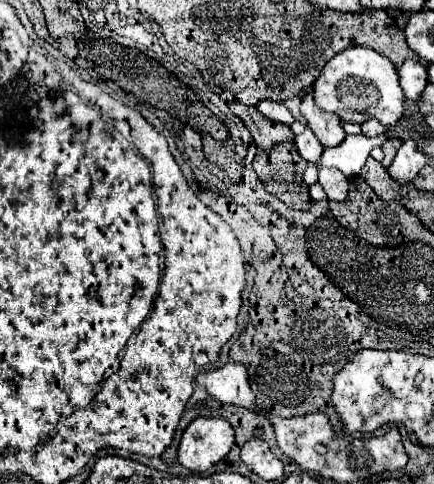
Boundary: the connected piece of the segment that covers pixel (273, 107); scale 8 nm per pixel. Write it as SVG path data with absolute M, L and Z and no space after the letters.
M263 100L263 102L259 102L257 110L259 110L263 116L271 118L273 122L281 122L281 124L287 124L287 126L291 126L291 124L295 122L293 114L291 114L291 112L289 112L289 110L287 110L283 104L279 104L279 102Z

